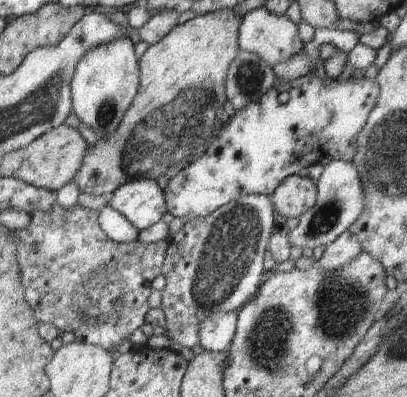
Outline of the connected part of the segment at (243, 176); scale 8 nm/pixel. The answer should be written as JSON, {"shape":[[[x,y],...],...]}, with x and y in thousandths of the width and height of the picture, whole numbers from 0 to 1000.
{"shape":[[[767,181],[717,204],[678,194],[673,214],[639,244],[639,254],[577,280],[511,365],[506,385],[477,398],[423,446],[423,456],[413,456],[400,481],[408,531],[428,552],[440,547],[455,559],[472,549],[506,547],[587,496],[614,489],[668,491],[698,448],[727,441],[767,416],[801,421],[816,403],[865,408],[885,330],[894,325],[931,244],[931,214],[892,184],[843,202],[838,194],[806,194],[794,181]]]}

